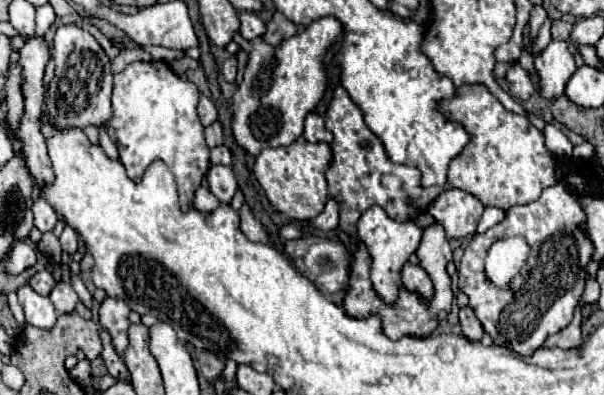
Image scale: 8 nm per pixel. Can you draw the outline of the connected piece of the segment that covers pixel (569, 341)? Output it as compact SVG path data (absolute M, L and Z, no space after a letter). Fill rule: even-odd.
M581 303L577 305L575 309L575 317L573 321L561 329L559 333L547 337L545 341L545 347L561 347L561 349L569 349L569 347L579 347L583 341L583 335L581 335Z

